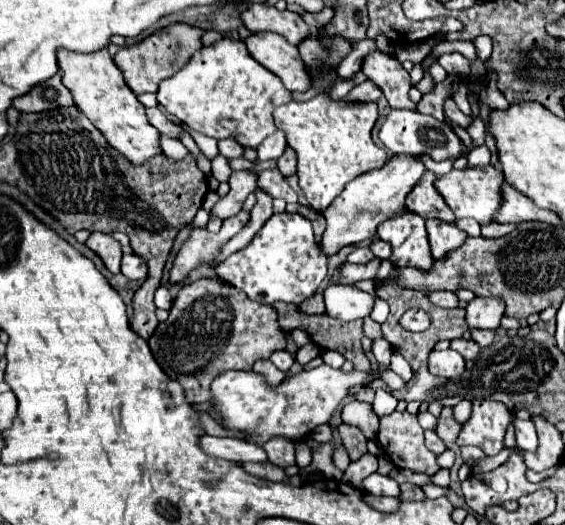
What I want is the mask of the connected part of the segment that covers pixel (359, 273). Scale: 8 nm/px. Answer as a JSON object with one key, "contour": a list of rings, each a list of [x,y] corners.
{"contour":[[[373,258],[369,264],[343,264],[343,284],[353,284],[357,280],[373,280],[377,276],[381,260]]]}

